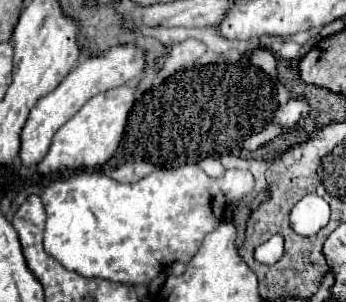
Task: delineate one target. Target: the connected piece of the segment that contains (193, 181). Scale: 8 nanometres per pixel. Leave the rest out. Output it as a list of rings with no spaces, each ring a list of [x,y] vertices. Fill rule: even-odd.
[[[181,165],[177,169],[157,169],[151,175],[147,175],[145,179],[137,181],[137,183],[119,183],[115,179],[111,179],[109,175],[103,173],[77,173],[71,175],[67,179],[57,179],[51,185],[45,187],[41,201],[45,203],[45,211],[47,211],[47,225],[45,225],[45,251],[57,259],[65,269],[75,271],[83,277],[101,277],[101,279],[109,279],[109,281],[119,281],[119,283],[131,283],[131,285],[145,285],[151,279],[155,279],[167,265],[181,261],[181,263],[189,263],[191,257],[199,251],[203,237],[211,231],[215,231],[219,227],[219,223],[223,221],[225,209],[229,205],[235,205],[237,201],[245,197],[246,193],[254,187],[254,178],[247,169],[227,169],[223,177],[213,179],[209,177],[199,165]]]

